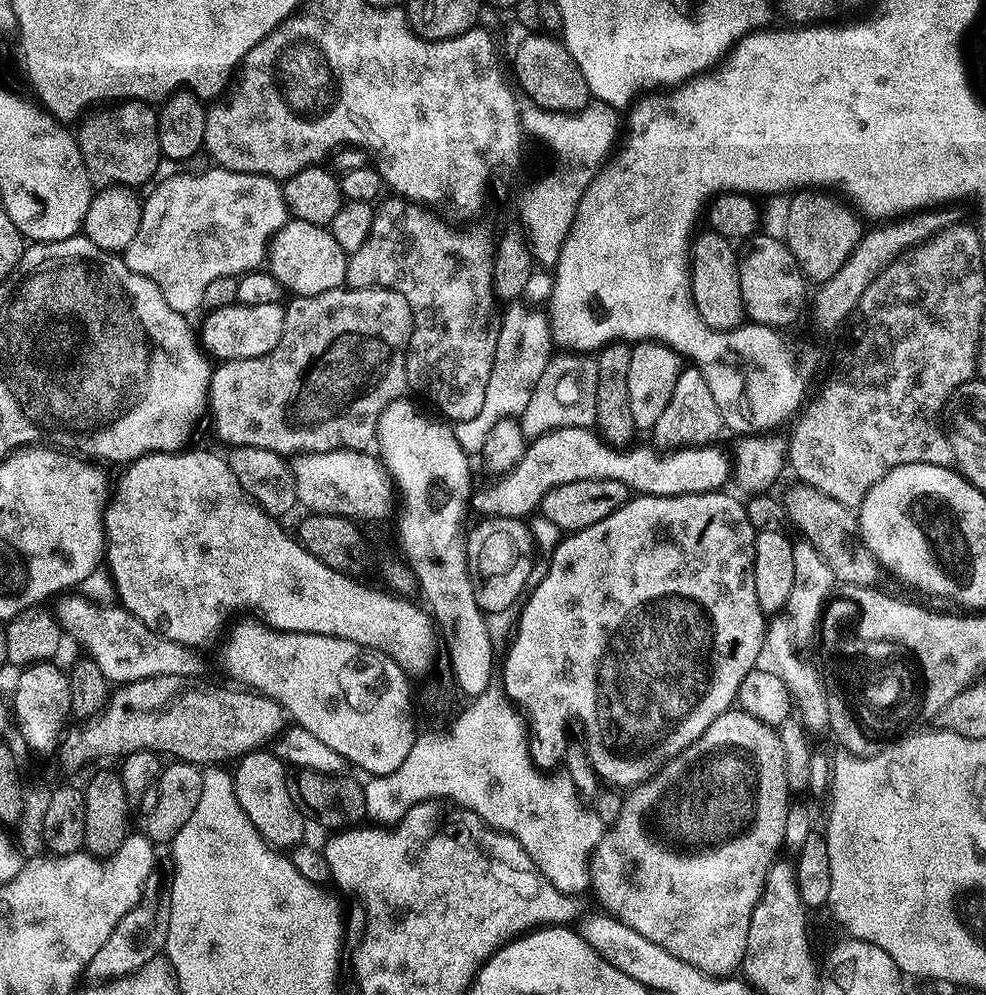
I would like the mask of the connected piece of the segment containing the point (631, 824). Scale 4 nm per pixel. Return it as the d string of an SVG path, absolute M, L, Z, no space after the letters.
M729 710L720 713L718 718L714 718L714 722L711 722L706 731L693 742L692 745L686 746L682 752L677 755L673 760L669 761L665 765L664 769L655 778L649 780L647 783L640 785L635 790L629 791L627 795L623 797L623 804L621 806L621 813L618 816L616 825L611 827L608 831L605 831L604 837L600 840L599 847L596 848L592 856L592 883L590 885L591 891L596 891L596 896L600 899L601 904L607 915L615 916L626 926L630 926L634 930L638 930L638 934L642 934L642 938L650 938L650 942L654 942L658 946L662 946L662 950L670 950L670 954L674 954L674 958L682 958L682 962L690 962L690 966L694 966L698 970L702 970L706 974L711 976L723 976L727 977L729 974L741 967L744 962L744 955L746 954L746 946L748 945L748 935L750 934L750 918L754 914L756 909L756 903L758 898L762 894L764 889L764 879L768 873L768 868L771 866L773 860L777 859L778 852L776 847L781 847L784 844L784 831L786 830L786 814L790 807L790 789L786 782L786 766L784 765L784 755L782 754L782 742L780 741L780 733L775 728L771 728L770 725L762 723L758 718L751 716L749 712L743 710Z

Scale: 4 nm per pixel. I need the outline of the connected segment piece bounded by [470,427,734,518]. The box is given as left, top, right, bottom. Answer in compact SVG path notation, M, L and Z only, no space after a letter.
M591 427L586 428L553 428L551 432L535 437L524 451L522 462L514 466L509 472L503 473L493 484L484 489L473 491L470 504L476 508L484 518L493 516L527 517L539 509L542 498L554 486L562 486L566 482L582 482L583 480L617 480L622 482L633 493L646 496L685 496L695 492L715 492L725 487L724 483L730 480L734 472L734 464L720 448L716 446L683 446L671 450L658 450L652 448L632 448L633 446L613 446L599 432Z

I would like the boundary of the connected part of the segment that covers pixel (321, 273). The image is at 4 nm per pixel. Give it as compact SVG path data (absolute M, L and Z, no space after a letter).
M289 219L273 237L266 264L272 277L292 296L313 296L341 287L347 281L348 257L349 253L334 242L327 227Z

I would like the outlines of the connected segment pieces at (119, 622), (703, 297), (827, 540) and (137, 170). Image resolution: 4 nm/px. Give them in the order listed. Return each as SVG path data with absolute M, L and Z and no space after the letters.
M64 594L55 601L54 615L60 627L88 650L87 655L98 662L98 670L113 685L129 684L155 676L200 676L204 664L200 652L187 648L150 630L144 621L134 618L122 606L99 608L81 594Z
M711 230L697 235L690 244L690 287L694 306L715 332L729 332L745 323L742 286L740 285L740 262L733 241Z
M793 483L788 497L783 497L782 503L786 509L787 519L801 531L800 534L822 554L826 566L834 574L841 585L853 588L874 588L881 582L882 569L880 563L870 554L870 550L860 540L860 530L853 509L847 508L842 502L834 502L826 494L808 487L807 484Z
M140 100L120 102L109 108L112 108L109 112L94 117L78 132L86 174L97 189L117 186L139 189L139 184L157 175L162 159L158 142L157 109L151 103Z

